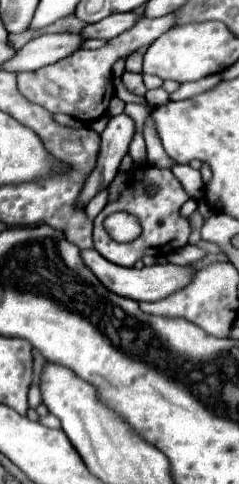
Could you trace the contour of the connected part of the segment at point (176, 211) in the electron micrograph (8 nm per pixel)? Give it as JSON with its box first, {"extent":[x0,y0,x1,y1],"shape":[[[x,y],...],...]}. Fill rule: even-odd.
{"extent":[94,166,190,266],"shape":[[[154,166],[146,168],[144,180],[140,184],[136,184],[136,188],[126,188],[126,192],[122,194],[122,198],[114,204],[106,204],[104,210],[96,216],[94,220],[94,248],[112,264],[118,266],[134,266],[138,260],[142,260],[144,256],[156,256],[158,252],[162,252],[162,256],[166,256],[168,252],[186,246],[188,236],[190,236],[190,226],[188,220],[180,216],[180,206],[188,200],[190,196],[186,194],[186,190],[182,188],[182,184],[176,180],[176,176],[170,170],[160,170]],[[148,184],[156,184],[158,192],[154,196],[148,196],[144,192],[144,188]],[[114,212],[128,212],[132,216],[138,218],[138,222],[142,222],[142,234],[128,242],[128,244],[118,244],[104,228],[104,220],[106,216],[114,214]]]}

